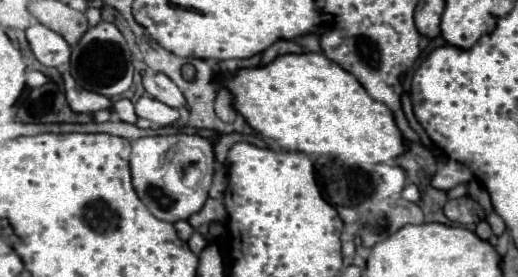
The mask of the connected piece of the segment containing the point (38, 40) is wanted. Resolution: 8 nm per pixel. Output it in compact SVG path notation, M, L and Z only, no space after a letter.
M32 25L26 29L26 39L42 65L60 67L70 61L70 47L56 31L44 25Z

